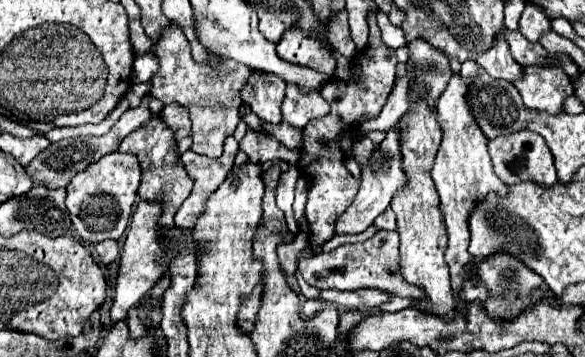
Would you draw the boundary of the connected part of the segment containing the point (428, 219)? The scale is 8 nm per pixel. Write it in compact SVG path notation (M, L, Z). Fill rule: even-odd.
M418 100L408 114L400 118L400 122L406 122L402 126L402 160L404 170L408 174L408 188L392 200L392 210L396 212L398 220L398 234L400 234L400 272L408 284L414 284L424 290L426 298L414 300L412 308L424 310L428 314L436 314L444 320L452 320L456 316L456 304L450 292L450 274L448 264L444 260L446 250L446 226L442 222L440 214L440 200L438 192L432 184L430 170L432 162L436 158L436 152L440 148L442 132L437 121L436 106L430 108L424 100Z

